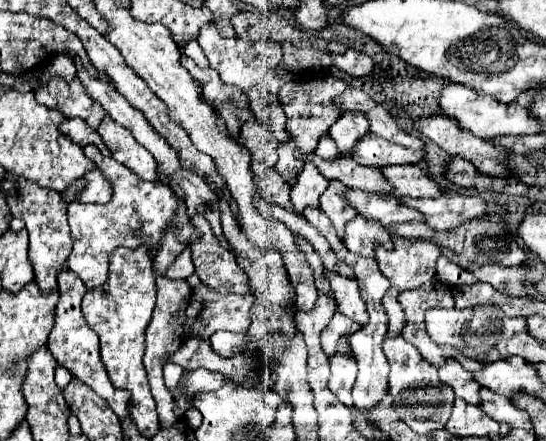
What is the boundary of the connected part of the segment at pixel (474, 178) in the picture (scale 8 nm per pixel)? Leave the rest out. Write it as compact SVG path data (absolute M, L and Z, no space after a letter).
M453 157L449 163L445 163L443 177L467 189L471 187L477 191L489 191L489 175L481 175L479 171L475 171L475 167L469 161L461 157Z

